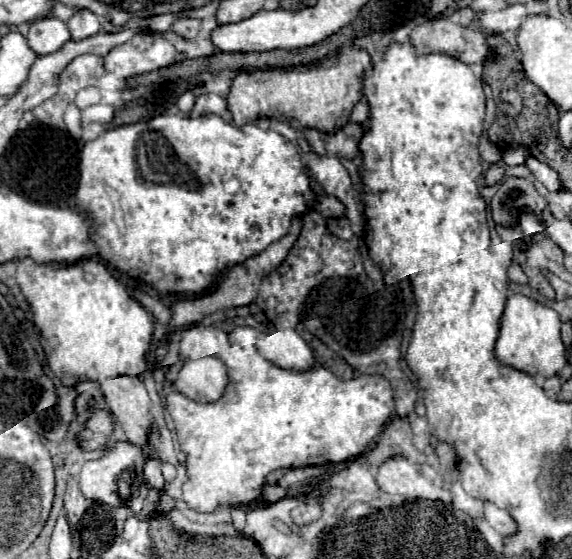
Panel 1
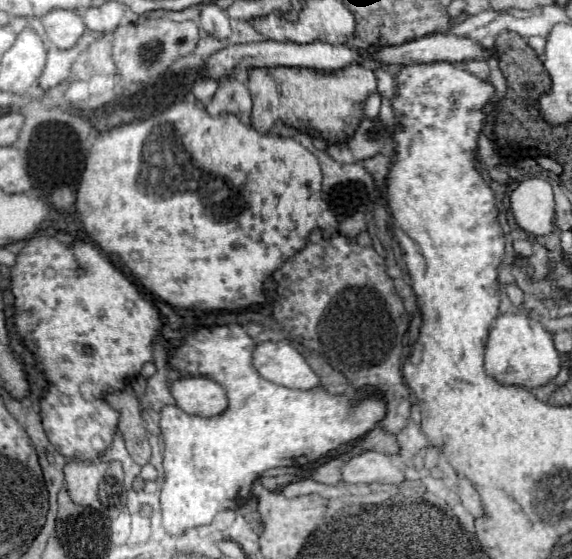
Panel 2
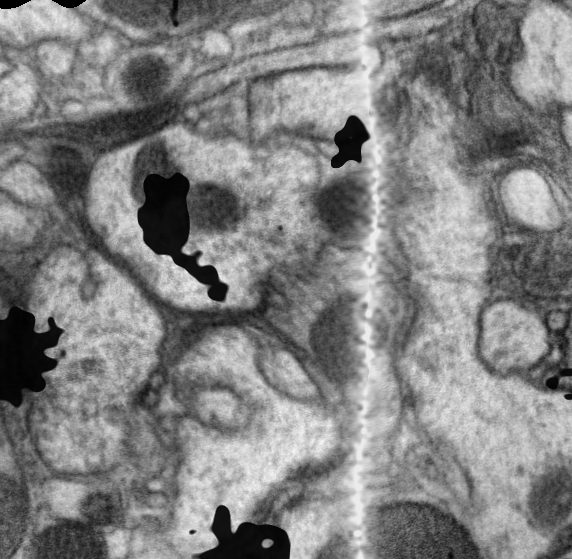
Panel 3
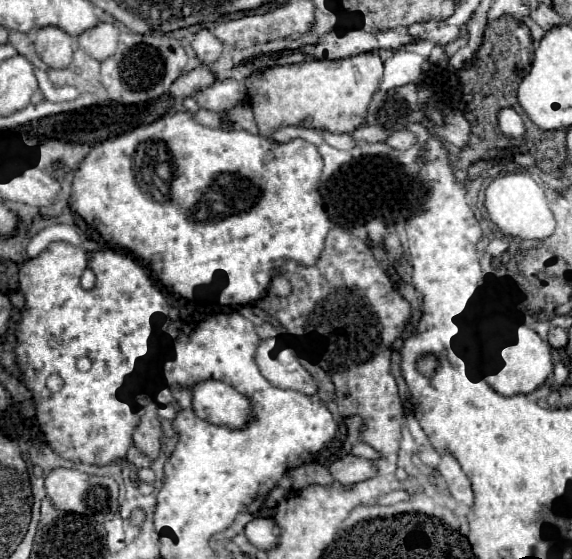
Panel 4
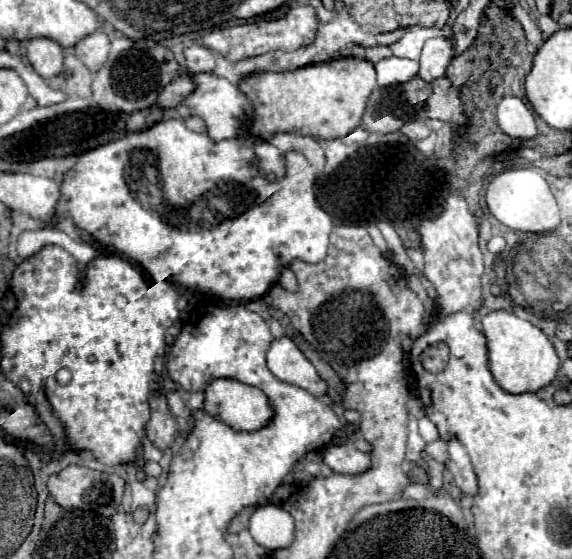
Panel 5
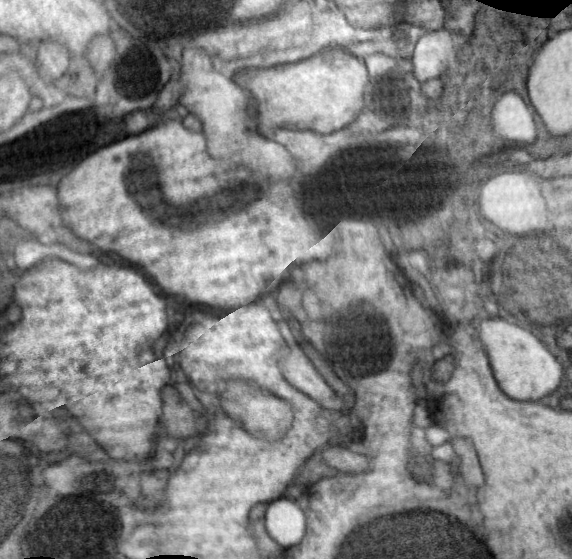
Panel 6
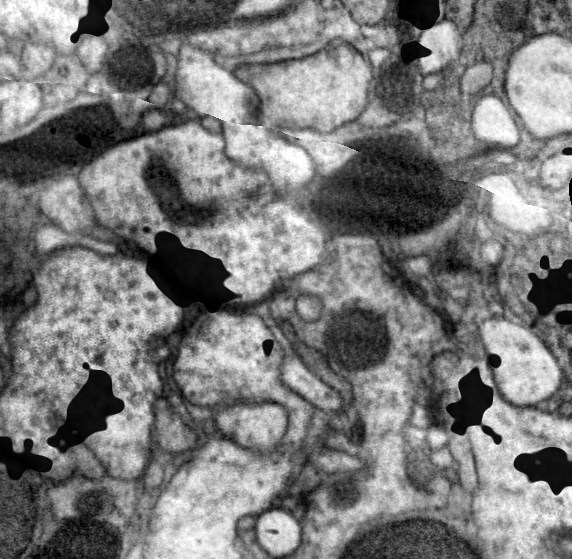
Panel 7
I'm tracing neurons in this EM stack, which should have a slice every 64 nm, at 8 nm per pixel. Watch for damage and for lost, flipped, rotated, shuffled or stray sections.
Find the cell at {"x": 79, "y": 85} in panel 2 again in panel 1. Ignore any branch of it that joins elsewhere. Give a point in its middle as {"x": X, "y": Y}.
{"x": 72, "y": 114}

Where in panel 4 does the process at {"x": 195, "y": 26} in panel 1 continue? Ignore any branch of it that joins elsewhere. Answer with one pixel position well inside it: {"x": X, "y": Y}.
{"x": 207, "y": 46}

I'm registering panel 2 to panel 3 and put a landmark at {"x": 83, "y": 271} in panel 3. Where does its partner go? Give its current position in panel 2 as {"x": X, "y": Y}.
{"x": 68, "y": 260}

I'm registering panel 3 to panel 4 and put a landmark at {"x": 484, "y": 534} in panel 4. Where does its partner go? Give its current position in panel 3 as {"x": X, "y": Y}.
{"x": 479, "y": 522}

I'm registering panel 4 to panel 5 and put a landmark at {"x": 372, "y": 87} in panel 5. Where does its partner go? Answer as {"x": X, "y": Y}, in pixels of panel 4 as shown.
{"x": 379, "y": 82}

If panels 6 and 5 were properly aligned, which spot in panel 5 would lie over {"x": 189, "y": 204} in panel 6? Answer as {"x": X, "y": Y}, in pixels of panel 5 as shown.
{"x": 187, "y": 205}

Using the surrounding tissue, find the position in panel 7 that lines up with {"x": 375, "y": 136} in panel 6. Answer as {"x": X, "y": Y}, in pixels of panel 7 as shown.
{"x": 377, "y": 132}

